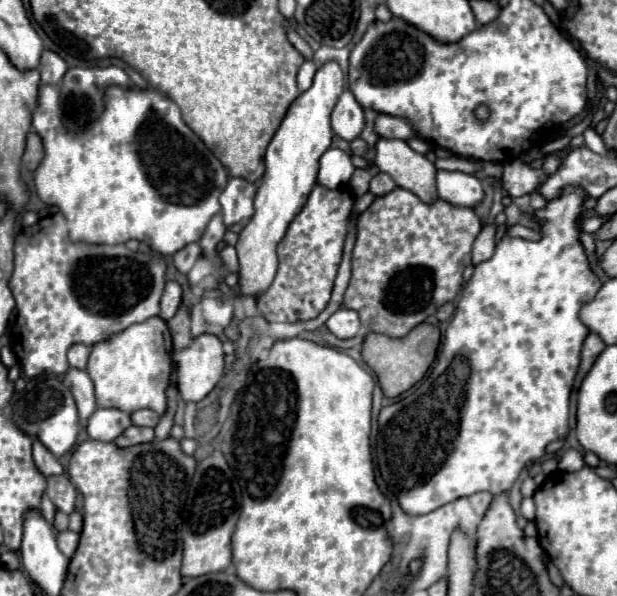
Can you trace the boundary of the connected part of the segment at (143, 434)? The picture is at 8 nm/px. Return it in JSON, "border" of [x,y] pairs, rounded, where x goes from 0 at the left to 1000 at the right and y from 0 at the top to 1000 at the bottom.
{"border":[[[212,715],[206,718],[206,725],[199,725],[199,732],[193,732],[186,738],[186,745],[193,745],[196,752],[206,748],[219,748],[219,745],[232,745],[232,742],[245,742],[251,735],[248,718],[225,718],[225,715]]]}

